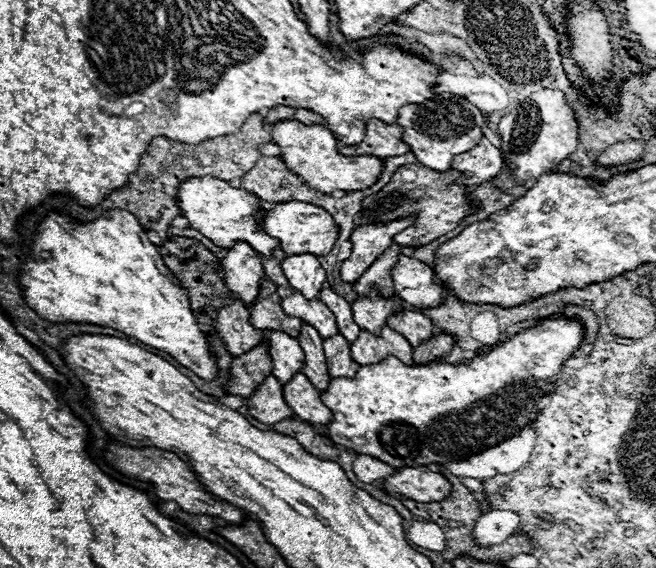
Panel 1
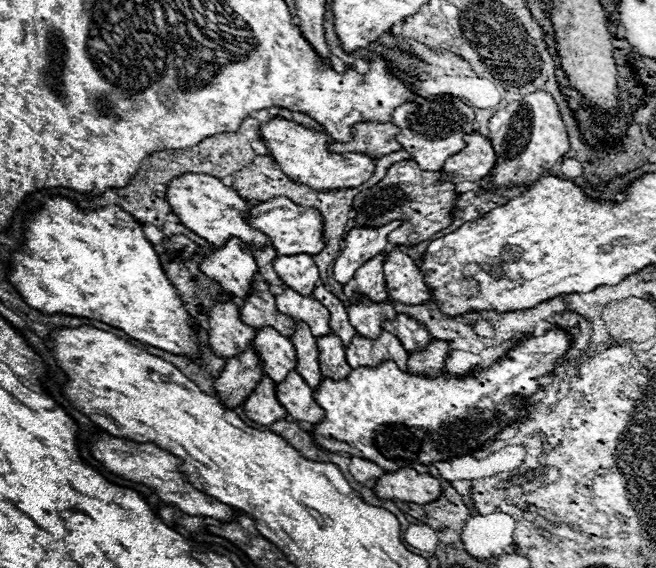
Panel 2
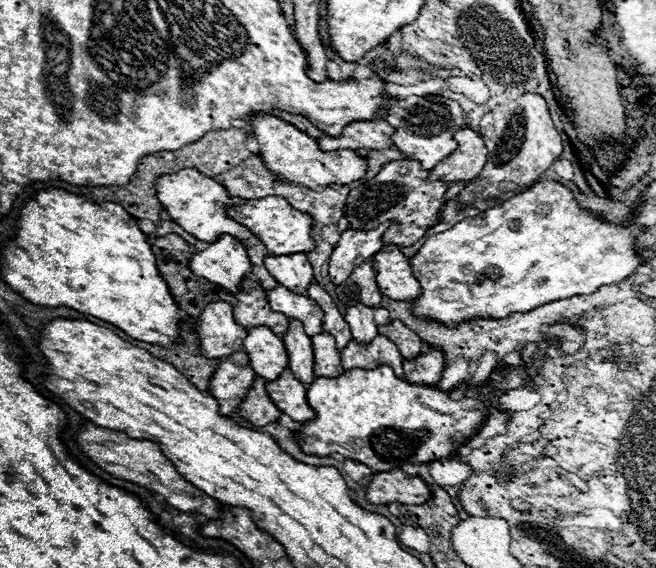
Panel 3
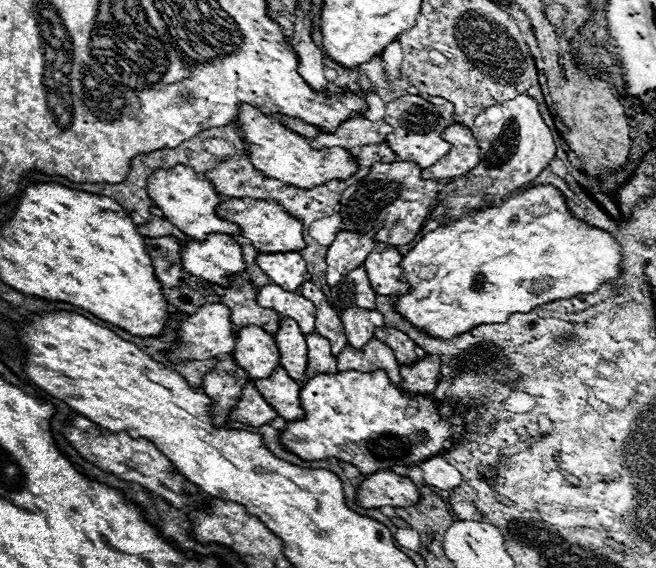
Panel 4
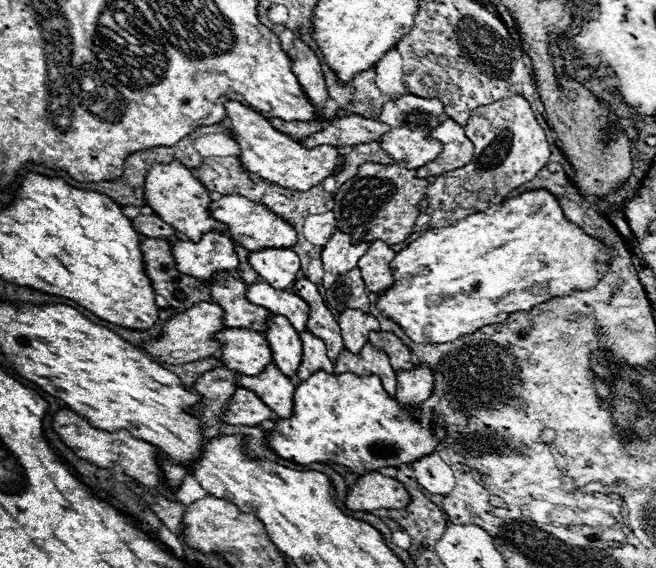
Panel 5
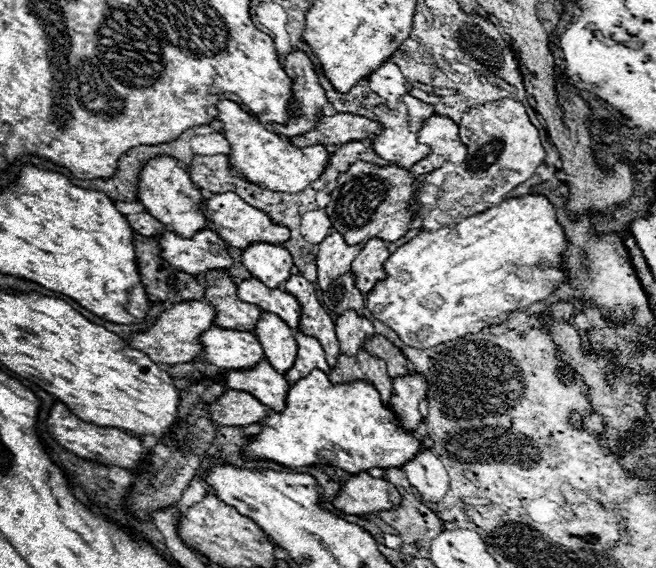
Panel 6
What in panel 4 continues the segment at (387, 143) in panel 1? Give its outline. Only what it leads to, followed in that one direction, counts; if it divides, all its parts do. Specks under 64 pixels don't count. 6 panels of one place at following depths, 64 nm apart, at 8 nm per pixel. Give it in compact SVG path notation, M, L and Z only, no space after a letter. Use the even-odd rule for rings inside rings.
M362 116L344 120L336 132L320 132L316 138L310 140L312 148L354 148L354 146L366 146L366 144L384 144L386 136L392 134L392 126L386 122L370 122Z

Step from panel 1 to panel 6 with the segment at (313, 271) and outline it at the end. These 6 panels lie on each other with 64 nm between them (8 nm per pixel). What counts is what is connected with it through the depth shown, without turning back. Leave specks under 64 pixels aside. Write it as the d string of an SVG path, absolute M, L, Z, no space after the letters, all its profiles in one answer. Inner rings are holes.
M254 242L242 250L242 264L256 280L264 282L268 288L280 288L284 280L288 280L294 272L290 252L264 242Z

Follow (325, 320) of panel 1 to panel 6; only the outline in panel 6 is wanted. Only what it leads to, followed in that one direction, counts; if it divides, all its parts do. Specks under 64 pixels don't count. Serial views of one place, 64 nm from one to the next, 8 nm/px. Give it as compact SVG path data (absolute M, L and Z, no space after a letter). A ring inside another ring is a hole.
M246 278L246 280L240 280L236 284L236 292L238 292L238 298L242 302L248 302L248 304L254 304L254 306L260 306L260 310L264 312L272 312L276 316L280 316L292 330L298 328L298 316L300 316L300 304L298 300L284 292L284 290L272 290L268 286L264 286L260 280L256 278Z

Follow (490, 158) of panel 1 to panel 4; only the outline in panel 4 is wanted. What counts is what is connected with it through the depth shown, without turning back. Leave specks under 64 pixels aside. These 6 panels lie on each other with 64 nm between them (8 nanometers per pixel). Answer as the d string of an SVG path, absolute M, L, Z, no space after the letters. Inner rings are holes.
M460 124L448 126L448 130L444 130L442 138L452 146L452 154L446 154L444 158L440 158L440 162L436 162L436 166L422 170L424 180L454 178L454 176L466 174L470 168L478 166L478 162L480 162L480 150L466 126L460 126Z

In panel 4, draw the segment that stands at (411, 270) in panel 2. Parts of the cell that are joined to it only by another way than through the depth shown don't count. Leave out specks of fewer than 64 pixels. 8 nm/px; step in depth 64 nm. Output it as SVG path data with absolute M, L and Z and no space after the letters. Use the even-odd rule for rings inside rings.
M376 242L376 248L364 260L370 286L372 290L376 290L376 294L382 294L382 296L406 294L410 286L398 280L398 276L402 274L400 260L402 260L402 254L396 248L384 242Z

